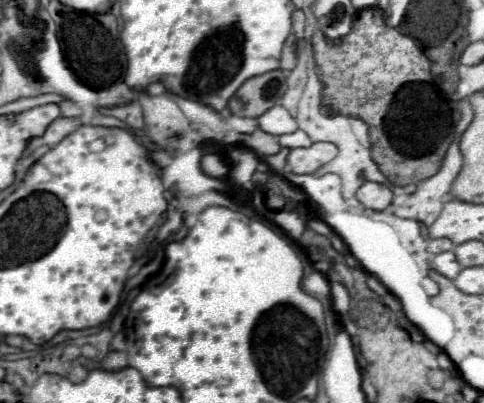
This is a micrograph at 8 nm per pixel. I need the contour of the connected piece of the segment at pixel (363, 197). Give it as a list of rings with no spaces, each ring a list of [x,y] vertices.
[[[364,183],[358,193],[356,199],[366,207],[366,209],[376,209],[382,211],[392,203],[394,193],[390,191],[390,187],[382,185],[382,183]]]

